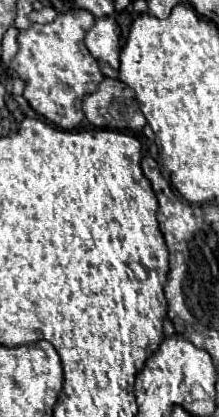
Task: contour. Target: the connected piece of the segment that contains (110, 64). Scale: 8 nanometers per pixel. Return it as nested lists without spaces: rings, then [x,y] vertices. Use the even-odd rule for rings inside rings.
[[[97,18],[85,36],[85,46],[97,60],[105,77],[118,78],[120,66],[119,28],[113,18]]]

